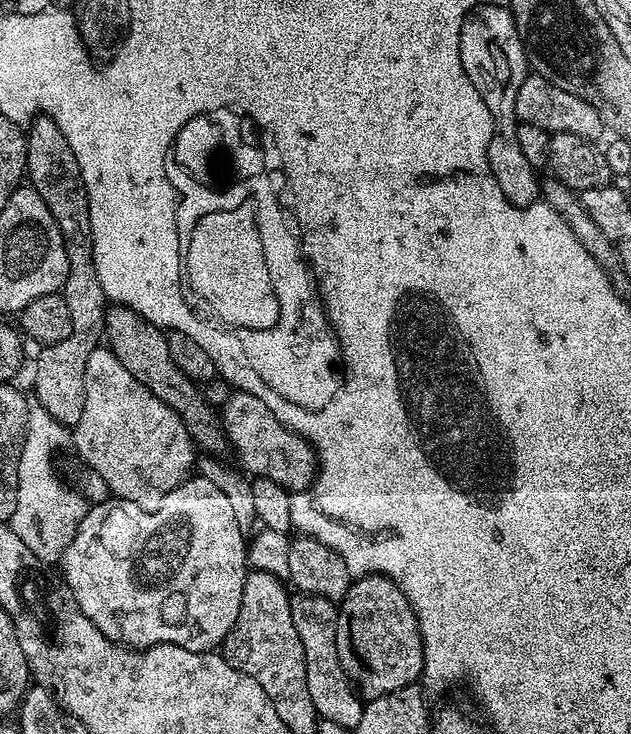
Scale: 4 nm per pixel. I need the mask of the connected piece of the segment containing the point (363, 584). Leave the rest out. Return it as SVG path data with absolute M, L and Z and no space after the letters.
M361 576L349 583L336 614L336 641L342 670L365 701L416 684L424 676L424 643L416 612L388 576Z

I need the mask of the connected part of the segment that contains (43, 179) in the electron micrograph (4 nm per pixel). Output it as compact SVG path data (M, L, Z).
M41 114L27 125L26 135L28 147L27 183L42 198L42 202L46 202L46 210L50 210L50 214L54 214L54 222L58 222L58 230L62 234L64 245L68 251L68 273L66 274L62 295L66 307L70 310L72 326L69 338L64 339L62 343L45 345L40 356L34 360L35 399L64 427L74 428L82 418L85 405L87 359L101 345L105 337L104 328L110 301L102 290L102 282L98 282L98 274L94 270L88 195L86 194L86 186L82 182L82 170L78 166L78 158L74 158L74 150L70 150L70 142L66 142L66 134L62 134L62 130L58 130L58 126L52 121L52 118Z

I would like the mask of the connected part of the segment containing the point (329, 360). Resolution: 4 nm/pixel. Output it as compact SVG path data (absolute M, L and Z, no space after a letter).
M296 320L294 322L282 322L270 329L244 329L237 328L234 332L234 340L240 343L244 356L248 359L247 367L262 378L262 382L276 380L280 376L280 393L282 398L294 402L298 406L309 410L323 410L327 404L331 404L334 397L342 391L342 357L340 343L336 340L336 334L331 327L323 324L321 320Z

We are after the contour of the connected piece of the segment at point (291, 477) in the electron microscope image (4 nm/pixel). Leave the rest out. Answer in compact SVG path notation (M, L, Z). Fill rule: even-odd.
M239 390L233 393L224 404L224 412L222 408L222 423L231 451L236 451L241 466L245 468L243 471L252 478L270 478L270 482L278 482L291 493L311 488L318 475L315 448L297 432L282 426L282 422L270 414L270 406L266 406L262 398L254 398L254 394Z

